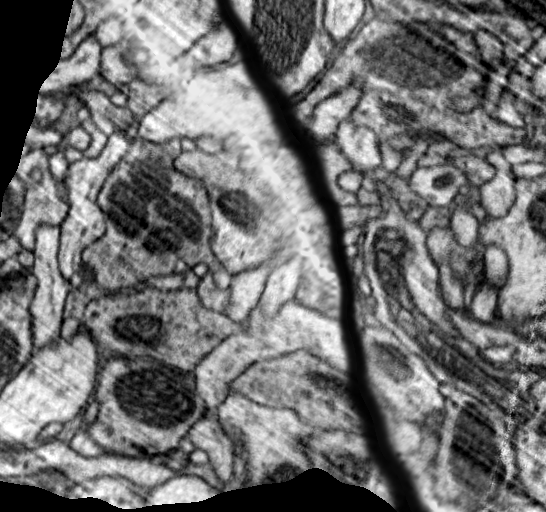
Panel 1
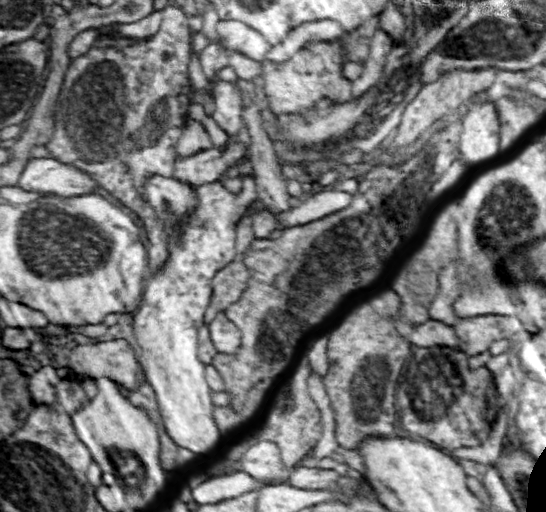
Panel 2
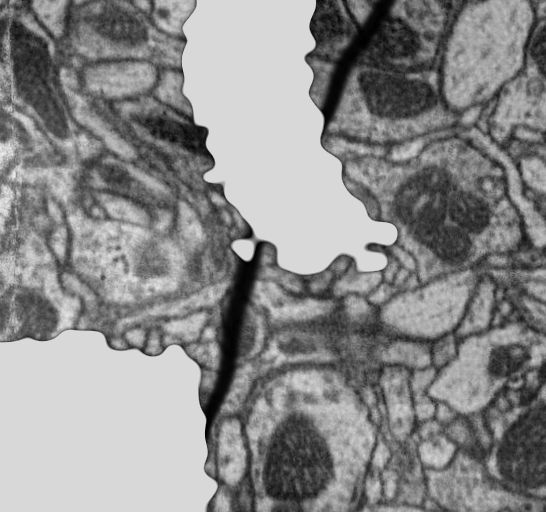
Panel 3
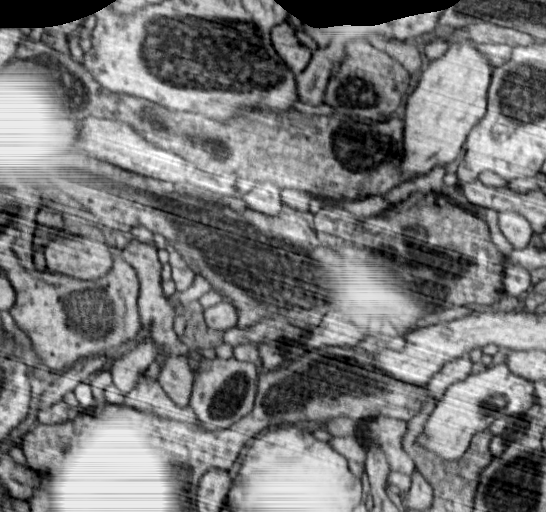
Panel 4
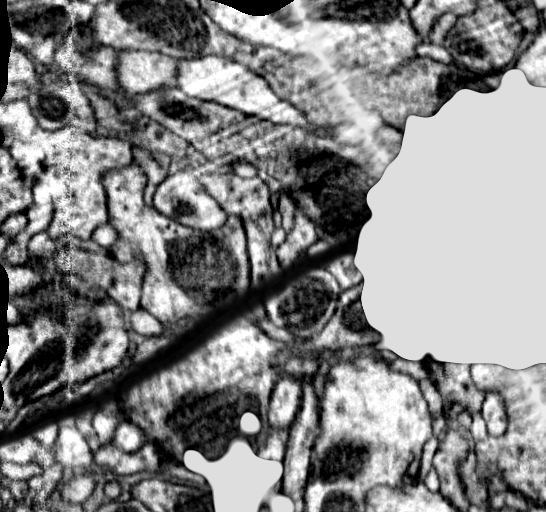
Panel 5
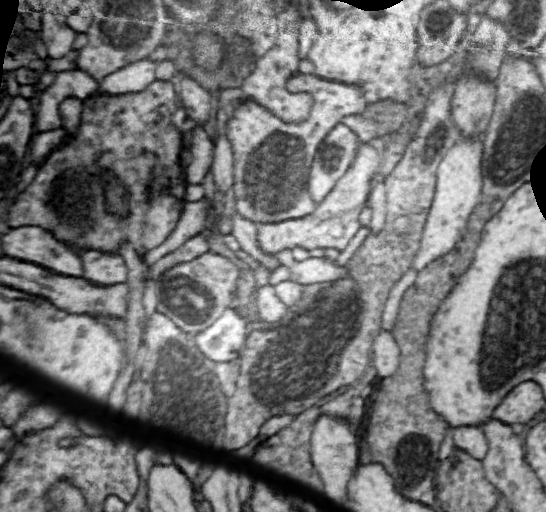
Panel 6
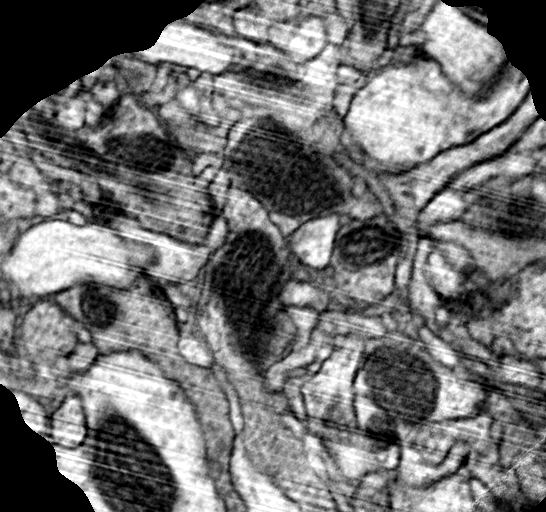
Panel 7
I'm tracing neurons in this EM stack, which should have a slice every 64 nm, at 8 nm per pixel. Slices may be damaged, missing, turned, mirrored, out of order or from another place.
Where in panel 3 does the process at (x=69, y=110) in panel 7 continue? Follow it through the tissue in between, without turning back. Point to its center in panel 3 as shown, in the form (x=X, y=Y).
(x=538, y=176)

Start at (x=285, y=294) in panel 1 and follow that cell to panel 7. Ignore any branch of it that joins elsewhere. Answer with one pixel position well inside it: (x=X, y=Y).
(x=195, y=352)

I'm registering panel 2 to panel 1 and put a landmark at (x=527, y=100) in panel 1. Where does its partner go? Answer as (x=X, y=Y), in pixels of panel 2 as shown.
(x=136, y=5)

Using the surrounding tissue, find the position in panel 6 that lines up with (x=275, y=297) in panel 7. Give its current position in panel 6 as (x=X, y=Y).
(x=292, y=328)

